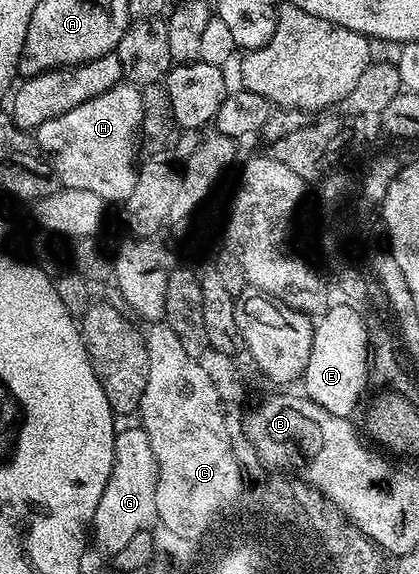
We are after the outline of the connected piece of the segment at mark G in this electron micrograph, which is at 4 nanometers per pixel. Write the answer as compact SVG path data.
M121 428L116 434L112 470L106 487L102 491L102 499L98 499L98 507L94 511L94 519L90 526L91 536L96 537L96 545L105 549L108 555L114 555L134 539L134 535L145 532L156 515L156 459L150 445L150 439L143 428Z

